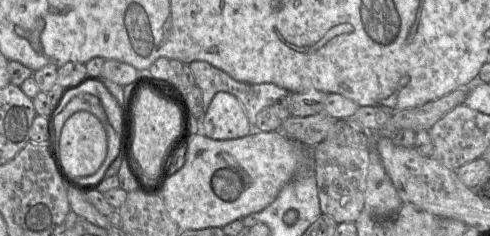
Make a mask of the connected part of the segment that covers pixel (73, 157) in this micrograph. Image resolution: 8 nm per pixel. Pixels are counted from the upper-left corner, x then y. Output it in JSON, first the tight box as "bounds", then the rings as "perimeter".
{"bounds":[59,111,107,180],"perimeter":[[[78,111],[65,122],[59,147],[59,161],[73,180],[94,174],[107,153],[107,134],[101,121],[88,111]]]}

